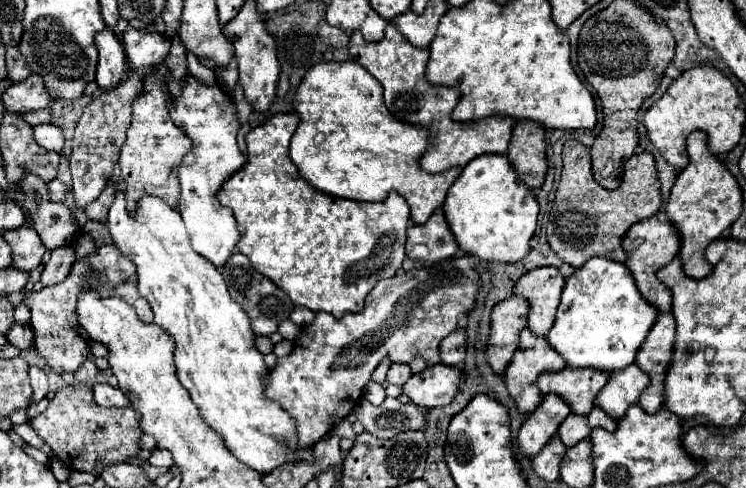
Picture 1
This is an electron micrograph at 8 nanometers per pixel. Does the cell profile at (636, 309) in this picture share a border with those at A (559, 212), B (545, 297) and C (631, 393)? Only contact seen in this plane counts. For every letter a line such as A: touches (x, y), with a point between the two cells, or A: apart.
A: touches (601, 256)
B: touches (557, 308)
C: touches (622, 368)

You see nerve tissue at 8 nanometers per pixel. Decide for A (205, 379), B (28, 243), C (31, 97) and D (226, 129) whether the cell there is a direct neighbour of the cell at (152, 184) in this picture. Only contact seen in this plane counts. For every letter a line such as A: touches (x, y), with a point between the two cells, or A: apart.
A: touches (142, 197)
B: apart
C: apart
D: touches (184, 155)

